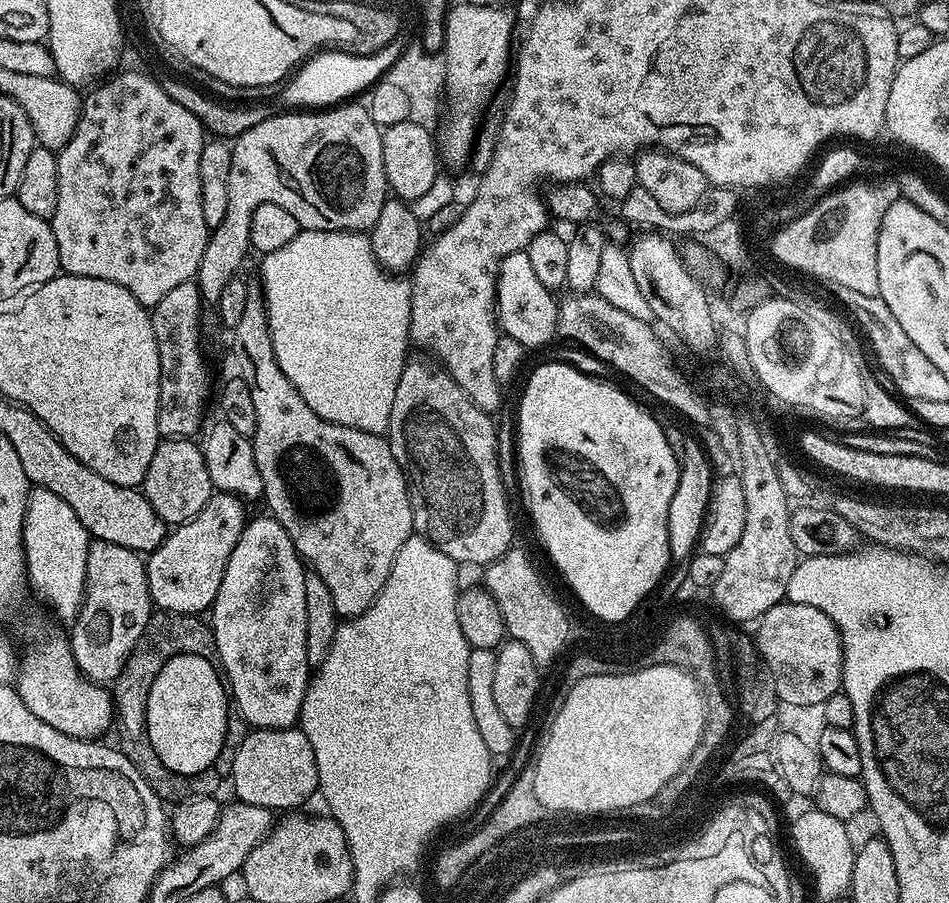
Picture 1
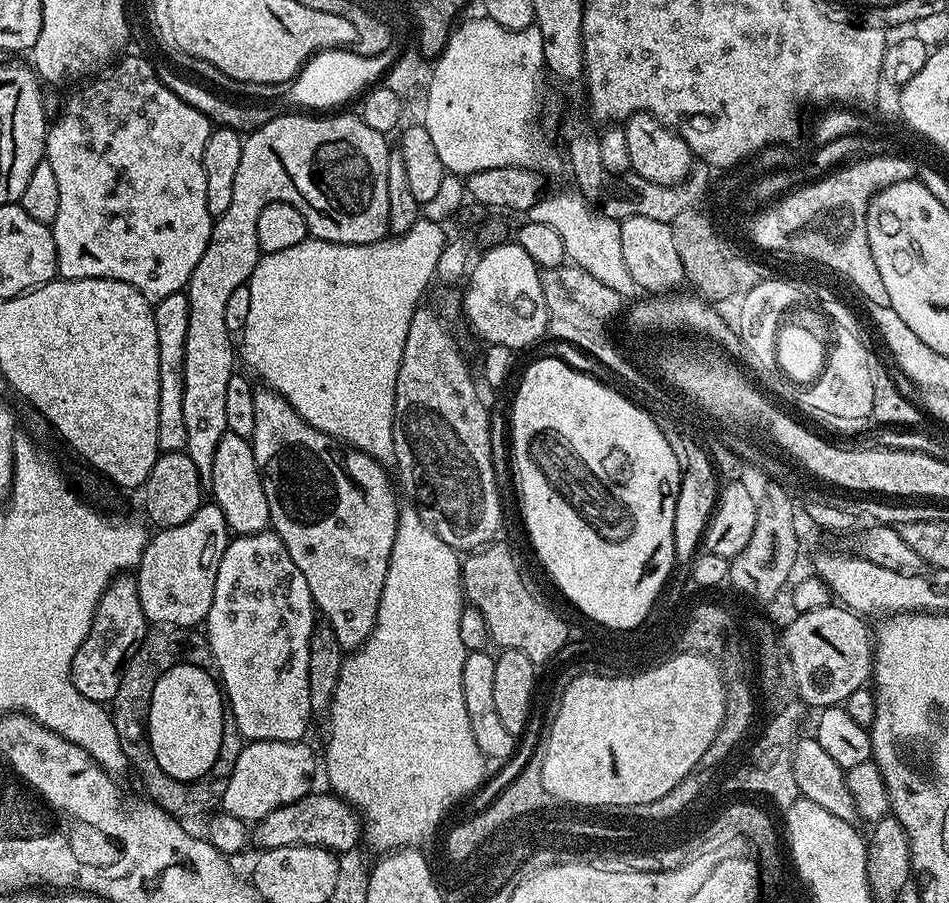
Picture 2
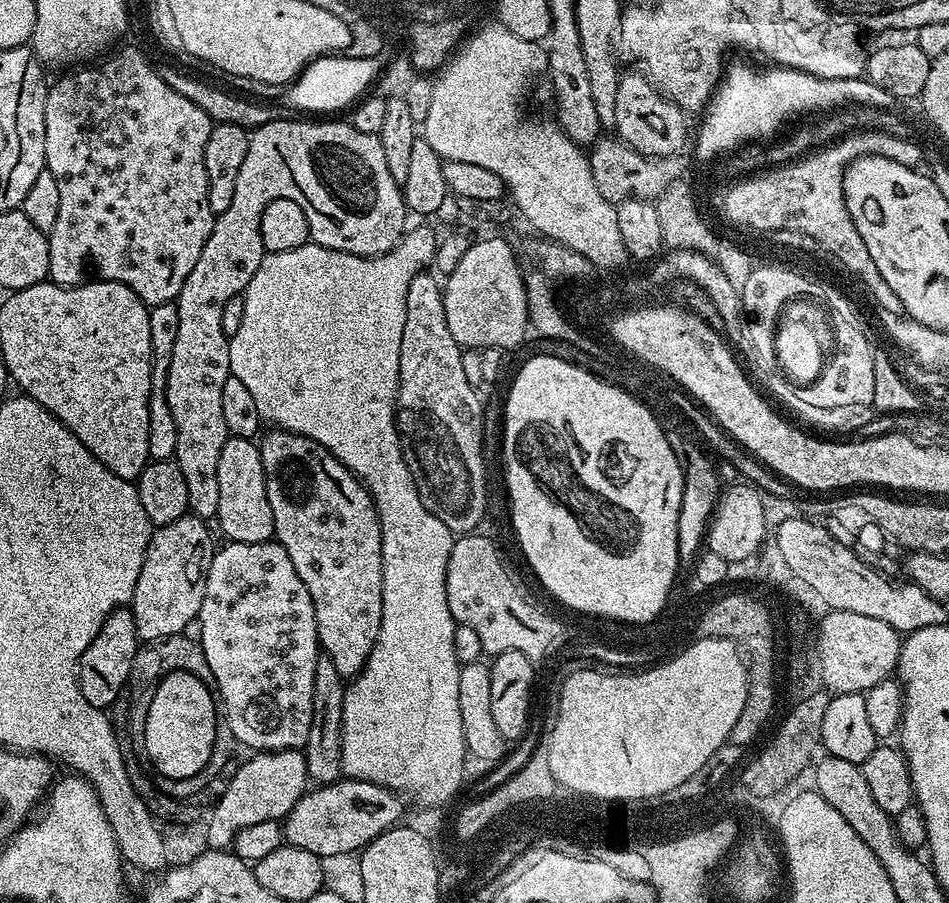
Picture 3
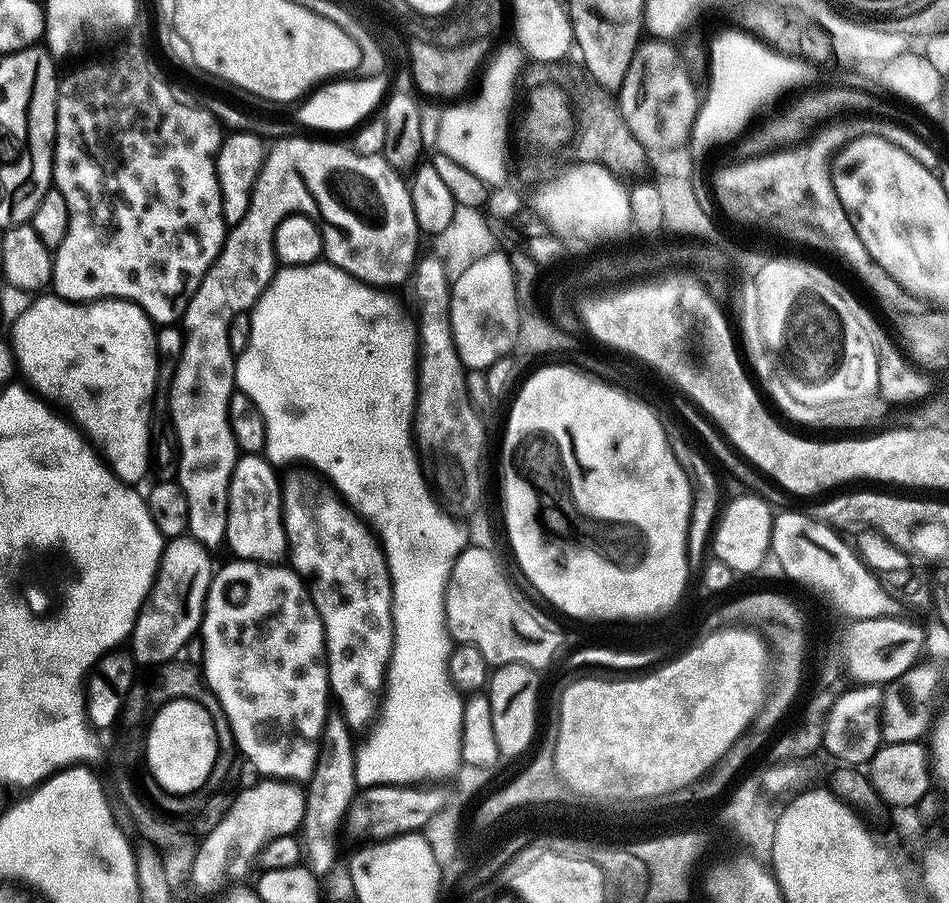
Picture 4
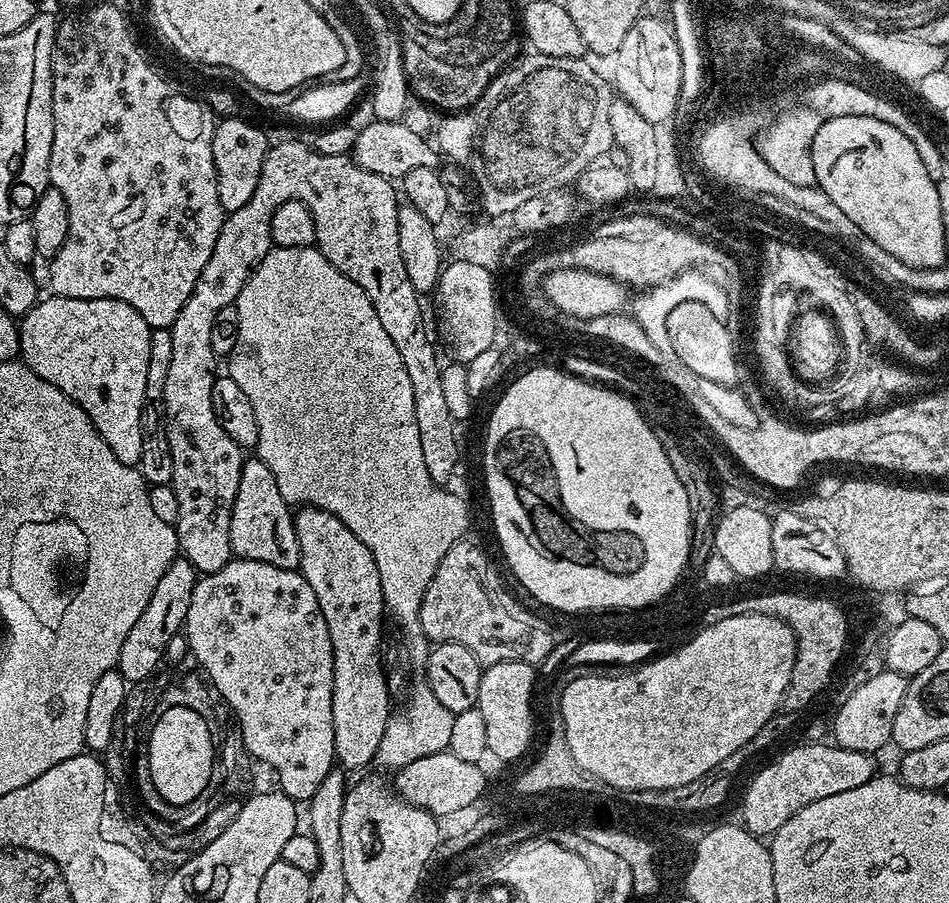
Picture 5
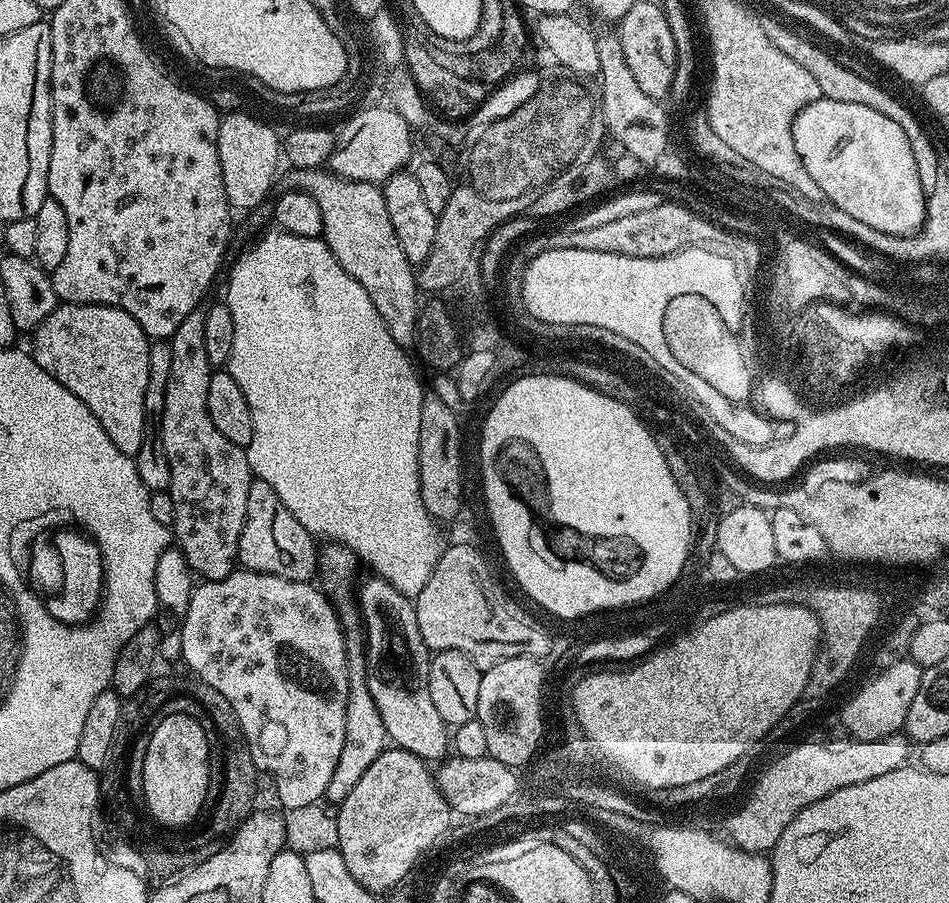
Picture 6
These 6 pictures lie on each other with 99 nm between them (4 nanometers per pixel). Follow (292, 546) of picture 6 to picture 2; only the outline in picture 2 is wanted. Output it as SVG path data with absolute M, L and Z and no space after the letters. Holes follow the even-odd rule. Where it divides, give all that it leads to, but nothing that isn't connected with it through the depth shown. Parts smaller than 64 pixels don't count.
M225 432L222 442L218 442L218 450L214 450L210 487L211 499L222 510L229 533L236 536L253 536L269 527L270 506L266 502L260 467L254 458L249 437Z

